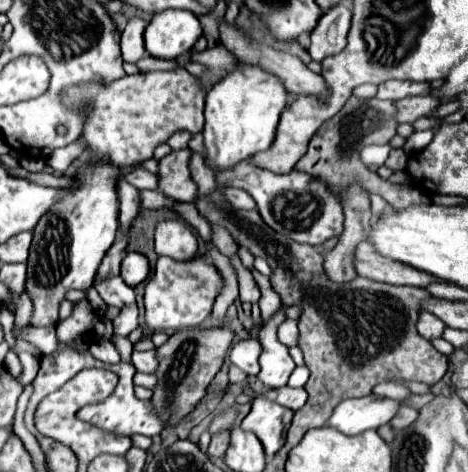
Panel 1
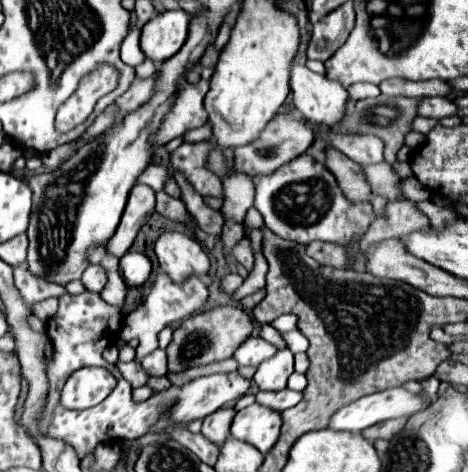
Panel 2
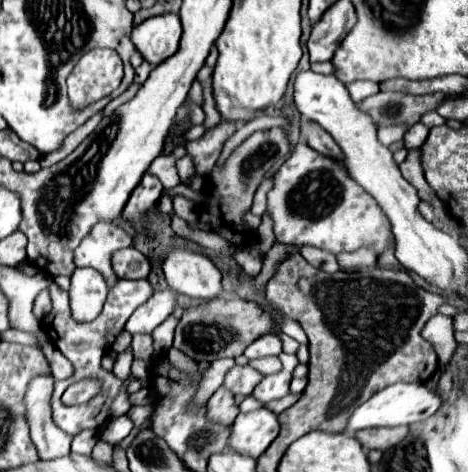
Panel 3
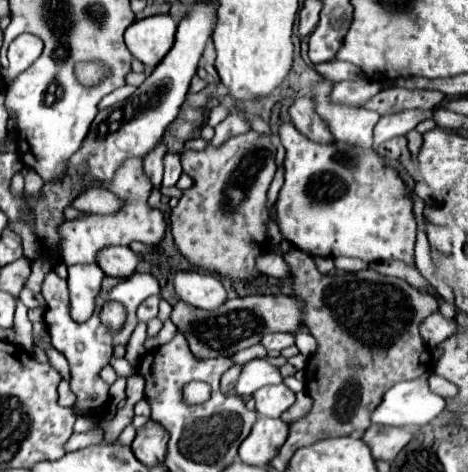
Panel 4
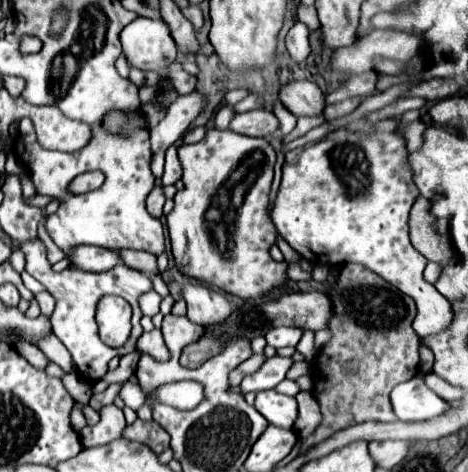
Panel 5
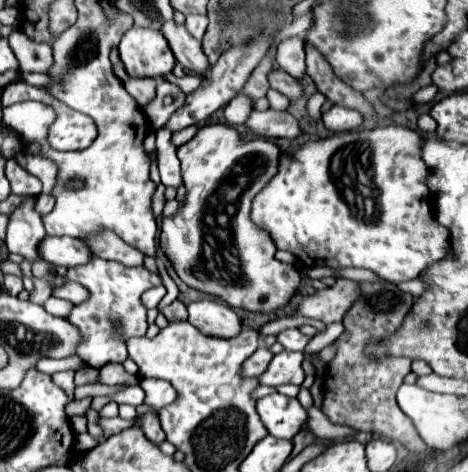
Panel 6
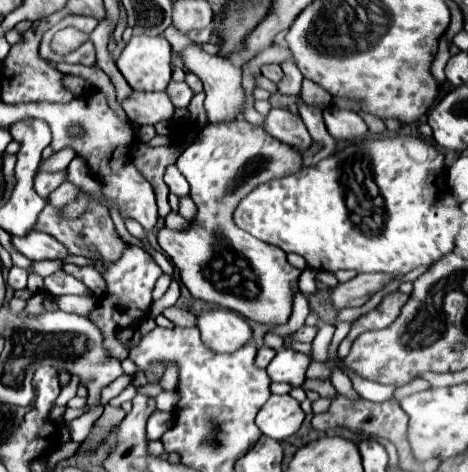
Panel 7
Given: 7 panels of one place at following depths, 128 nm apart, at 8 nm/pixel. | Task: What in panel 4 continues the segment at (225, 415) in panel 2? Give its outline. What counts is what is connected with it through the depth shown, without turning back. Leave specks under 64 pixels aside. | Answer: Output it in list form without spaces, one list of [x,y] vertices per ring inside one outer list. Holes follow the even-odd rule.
[[[232,366],[228,372],[222,374],[222,380],[220,380],[220,390],[222,390],[222,394],[232,392],[234,382],[236,382],[236,378],[238,378],[238,374],[240,374],[240,368],[242,368],[242,366]]]

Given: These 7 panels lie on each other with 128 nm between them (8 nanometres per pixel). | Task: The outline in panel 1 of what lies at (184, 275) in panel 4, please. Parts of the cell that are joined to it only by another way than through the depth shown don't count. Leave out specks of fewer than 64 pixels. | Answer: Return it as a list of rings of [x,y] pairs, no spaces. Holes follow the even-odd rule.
[[[166,218],[156,224],[156,252],[174,260],[190,260],[198,254],[198,240],[182,218]]]

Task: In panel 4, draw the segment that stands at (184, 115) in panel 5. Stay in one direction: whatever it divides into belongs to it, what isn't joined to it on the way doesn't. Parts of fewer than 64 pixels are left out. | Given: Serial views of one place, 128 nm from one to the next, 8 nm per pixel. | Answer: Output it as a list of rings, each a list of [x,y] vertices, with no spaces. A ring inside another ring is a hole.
[[[158,144],[144,160],[144,174],[152,182],[154,188],[158,188],[162,184],[162,170],[164,170],[162,158],[164,158],[164,154],[166,154],[166,148],[162,144]]]

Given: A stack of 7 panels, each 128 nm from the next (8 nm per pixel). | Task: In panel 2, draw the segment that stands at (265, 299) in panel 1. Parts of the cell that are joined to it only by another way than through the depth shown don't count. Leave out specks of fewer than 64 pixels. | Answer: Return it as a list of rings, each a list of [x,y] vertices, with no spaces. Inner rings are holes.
[[[242,238],[242,240],[236,244],[234,256],[236,256],[236,260],[238,260],[248,272],[254,268],[254,254],[252,254],[252,250],[250,250],[250,240],[248,240],[248,238]],[[262,324],[262,326],[260,326],[260,336],[262,336],[264,340],[268,340],[270,344],[274,344],[276,348],[286,346],[284,340],[282,340],[282,336],[280,336],[280,332],[278,332],[274,326],[270,326],[270,324]]]

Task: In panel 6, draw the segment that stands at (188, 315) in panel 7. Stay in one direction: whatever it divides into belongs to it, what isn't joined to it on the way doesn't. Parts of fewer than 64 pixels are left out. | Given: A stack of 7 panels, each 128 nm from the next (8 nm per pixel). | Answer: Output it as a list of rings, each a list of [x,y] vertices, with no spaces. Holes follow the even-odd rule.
[[[176,300],[176,302],[172,302],[168,308],[164,308],[164,316],[169,322],[187,320],[187,307],[184,306],[180,300]]]

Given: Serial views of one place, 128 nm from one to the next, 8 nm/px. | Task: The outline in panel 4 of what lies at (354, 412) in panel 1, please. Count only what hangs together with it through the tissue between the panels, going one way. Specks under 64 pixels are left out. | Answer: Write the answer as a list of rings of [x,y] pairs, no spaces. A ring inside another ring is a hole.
[[[428,374],[394,384],[372,412],[370,422],[384,426],[430,424],[444,410],[444,398],[430,392],[426,378]]]

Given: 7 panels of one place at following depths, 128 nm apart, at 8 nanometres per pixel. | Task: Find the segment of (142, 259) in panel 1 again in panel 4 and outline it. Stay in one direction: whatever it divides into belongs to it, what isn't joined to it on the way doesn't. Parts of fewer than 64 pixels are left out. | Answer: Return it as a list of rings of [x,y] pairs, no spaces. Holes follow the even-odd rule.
[[[108,246],[98,254],[98,266],[104,270],[106,276],[126,278],[136,274],[140,264],[140,256],[134,254],[126,246]]]

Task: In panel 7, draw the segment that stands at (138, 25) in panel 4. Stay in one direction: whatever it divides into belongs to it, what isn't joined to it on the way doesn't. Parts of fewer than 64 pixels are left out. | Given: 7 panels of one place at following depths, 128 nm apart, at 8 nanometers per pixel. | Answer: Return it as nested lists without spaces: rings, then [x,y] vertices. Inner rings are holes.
[[[132,36],[116,60],[134,90],[164,90],[172,74],[172,48],[164,36]]]

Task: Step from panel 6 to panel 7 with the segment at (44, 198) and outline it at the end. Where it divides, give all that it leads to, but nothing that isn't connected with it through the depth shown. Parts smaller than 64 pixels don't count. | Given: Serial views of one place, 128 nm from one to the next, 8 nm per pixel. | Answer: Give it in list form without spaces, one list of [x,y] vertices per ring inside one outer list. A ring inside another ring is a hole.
[[[62,182],[54,192],[50,192],[48,194],[48,204],[52,204],[54,208],[60,208],[60,206],[64,206],[64,204],[68,204],[70,200],[74,200],[76,196],[78,196],[78,188],[74,186],[74,184],[70,184],[70,182]]]

